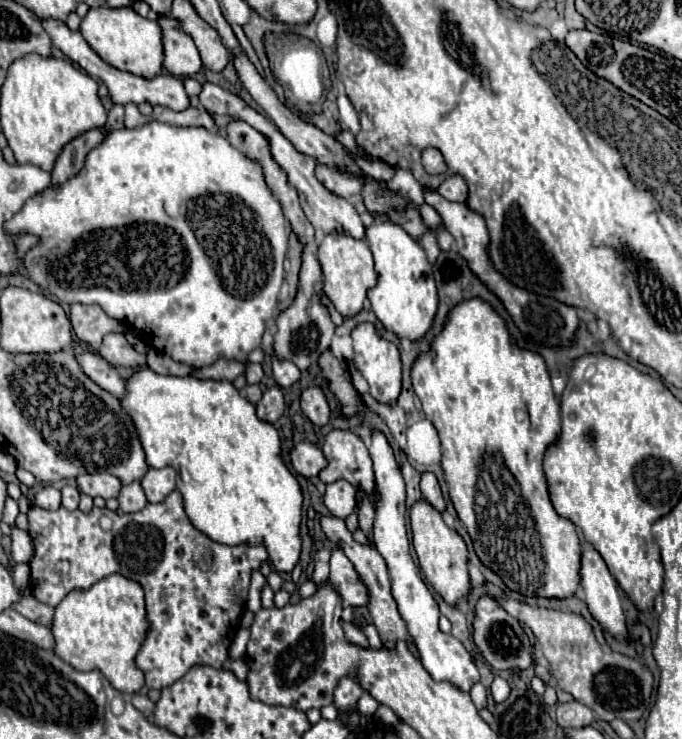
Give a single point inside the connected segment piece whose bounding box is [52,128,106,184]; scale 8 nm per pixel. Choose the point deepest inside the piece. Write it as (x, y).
(69, 163)

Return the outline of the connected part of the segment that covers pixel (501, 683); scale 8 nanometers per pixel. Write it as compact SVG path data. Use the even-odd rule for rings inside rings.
M496 676L496 678L494 678L494 682L492 682L490 692L492 692L494 702L504 702L504 700L508 698L508 694L510 694L510 686L508 686L508 682L506 682L504 678Z

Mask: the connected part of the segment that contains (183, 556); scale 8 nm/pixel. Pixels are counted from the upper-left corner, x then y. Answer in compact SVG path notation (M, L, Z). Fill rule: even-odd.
M174 490L164 502L146 504L144 510L134 514L118 516L108 508L96 506L90 514L84 514L82 510L70 512L66 508L50 512L34 506L28 512L28 520L30 536L34 540L34 558L30 560L30 588L40 602L54 608L72 590L86 590L116 572L130 580L136 580L144 588L150 632L146 634L146 640L136 656L136 666L144 672L148 688L168 688L170 684L174 684L174 680L180 680L192 666L198 664L212 668L224 666L228 658L228 648L240 628L240 618L246 610L252 572L268 560L264 546L224 546L212 542L188 520L184 512L184 500L178 490ZM102 516L112 518L112 528L108 532L100 528Z

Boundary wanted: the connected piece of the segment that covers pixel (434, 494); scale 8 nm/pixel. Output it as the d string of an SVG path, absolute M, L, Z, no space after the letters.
M424 472L422 474L422 482L420 482L420 490L422 490L422 496L424 500L428 500L438 512L444 512L444 496L442 496L442 490L440 490L440 484L436 480L436 476L432 472Z

